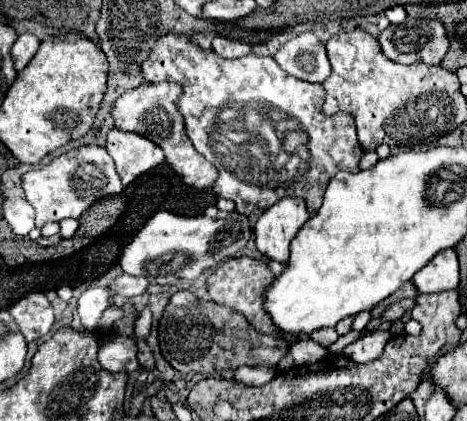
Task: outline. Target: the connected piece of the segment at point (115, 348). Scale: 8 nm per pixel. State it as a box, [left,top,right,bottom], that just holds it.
[98,334,138,372]

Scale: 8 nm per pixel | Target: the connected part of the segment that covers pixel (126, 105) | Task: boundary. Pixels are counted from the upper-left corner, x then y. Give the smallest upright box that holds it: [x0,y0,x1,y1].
[110,82,218,190]

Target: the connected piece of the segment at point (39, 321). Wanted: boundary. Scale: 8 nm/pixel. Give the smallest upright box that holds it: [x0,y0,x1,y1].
[10,292,54,342]

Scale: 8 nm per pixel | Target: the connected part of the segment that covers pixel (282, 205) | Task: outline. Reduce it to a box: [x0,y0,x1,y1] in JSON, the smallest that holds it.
[254,196,308,264]

